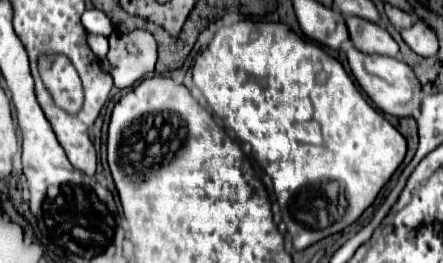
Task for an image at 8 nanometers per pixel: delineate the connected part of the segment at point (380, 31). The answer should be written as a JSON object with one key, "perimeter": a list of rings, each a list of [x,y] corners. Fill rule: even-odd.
{"perimeter":[[[349,17],[347,29],[357,51],[369,55],[387,55],[387,57],[399,55],[399,45],[395,43],[395,39],[377,23],[359,17]]]}

